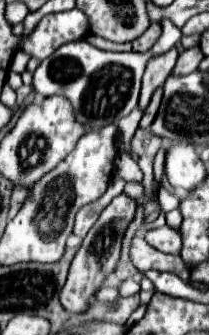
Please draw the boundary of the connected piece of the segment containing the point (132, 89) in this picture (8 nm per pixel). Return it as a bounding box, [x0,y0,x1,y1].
[32,19,182,129]

